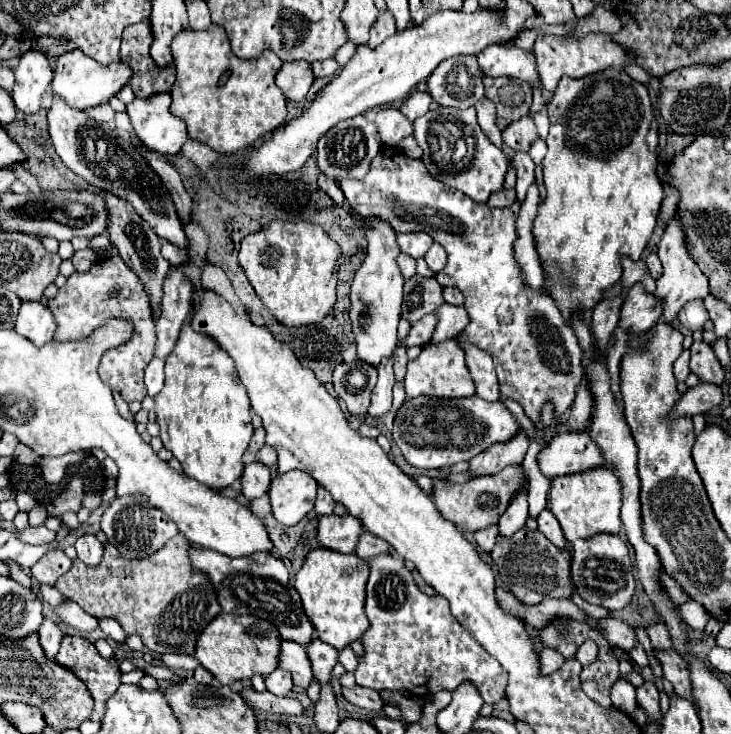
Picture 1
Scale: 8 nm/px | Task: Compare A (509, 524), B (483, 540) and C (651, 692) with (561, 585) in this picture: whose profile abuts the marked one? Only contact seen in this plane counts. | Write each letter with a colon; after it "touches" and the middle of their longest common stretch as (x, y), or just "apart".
A: touches (512, 535)
B: touches (494, 544)
C: apart

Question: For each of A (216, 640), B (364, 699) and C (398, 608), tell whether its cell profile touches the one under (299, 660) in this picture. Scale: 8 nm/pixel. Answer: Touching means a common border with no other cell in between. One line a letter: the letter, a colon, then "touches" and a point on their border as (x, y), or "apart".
A: touches (279, 653)
B: apart
C: apart

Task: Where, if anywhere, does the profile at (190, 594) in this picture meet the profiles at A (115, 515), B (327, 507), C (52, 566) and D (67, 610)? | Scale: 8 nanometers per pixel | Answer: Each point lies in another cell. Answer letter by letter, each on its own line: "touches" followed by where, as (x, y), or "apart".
A: touches (144, 555)
B: apart
C: touches (64, 574)
D: touches (82, 609)

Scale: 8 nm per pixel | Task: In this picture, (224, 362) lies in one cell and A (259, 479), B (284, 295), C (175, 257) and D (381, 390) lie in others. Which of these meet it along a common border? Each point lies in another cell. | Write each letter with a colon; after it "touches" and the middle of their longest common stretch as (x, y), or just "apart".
A: touches (242, 473)
B: apart
C: apart
D: apart

